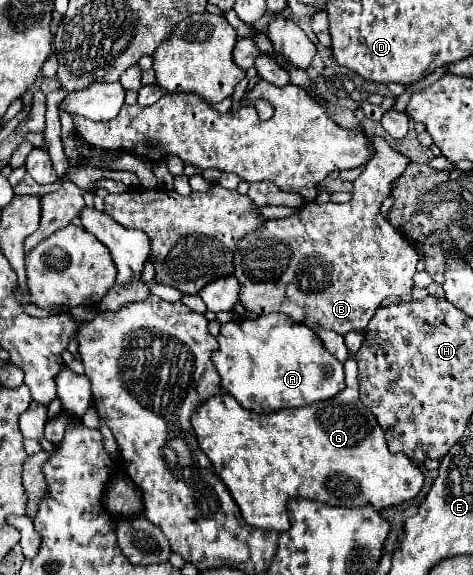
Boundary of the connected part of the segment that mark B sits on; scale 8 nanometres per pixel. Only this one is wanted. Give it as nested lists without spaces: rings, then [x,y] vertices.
[[[373,135],[371,141],[375,147],[375,157],[353,181],[351,201],[341,205],[305,203],[299,215],[269,219],[263,229],[245,235],[239,241],[235,251],[235,277],[241,285],[239,299],[245,309],[257,315],[279,311],[313,331],[329,329],[339,335],[347,335],[349,331],[365,329],[385,297],[405,295],[413,289],[413,275],[419,257],[415,249],[381,215],[381,205],[389,195],[391,181],[405,171],[409,159],[405,155],[397,155],[379,135]]]

